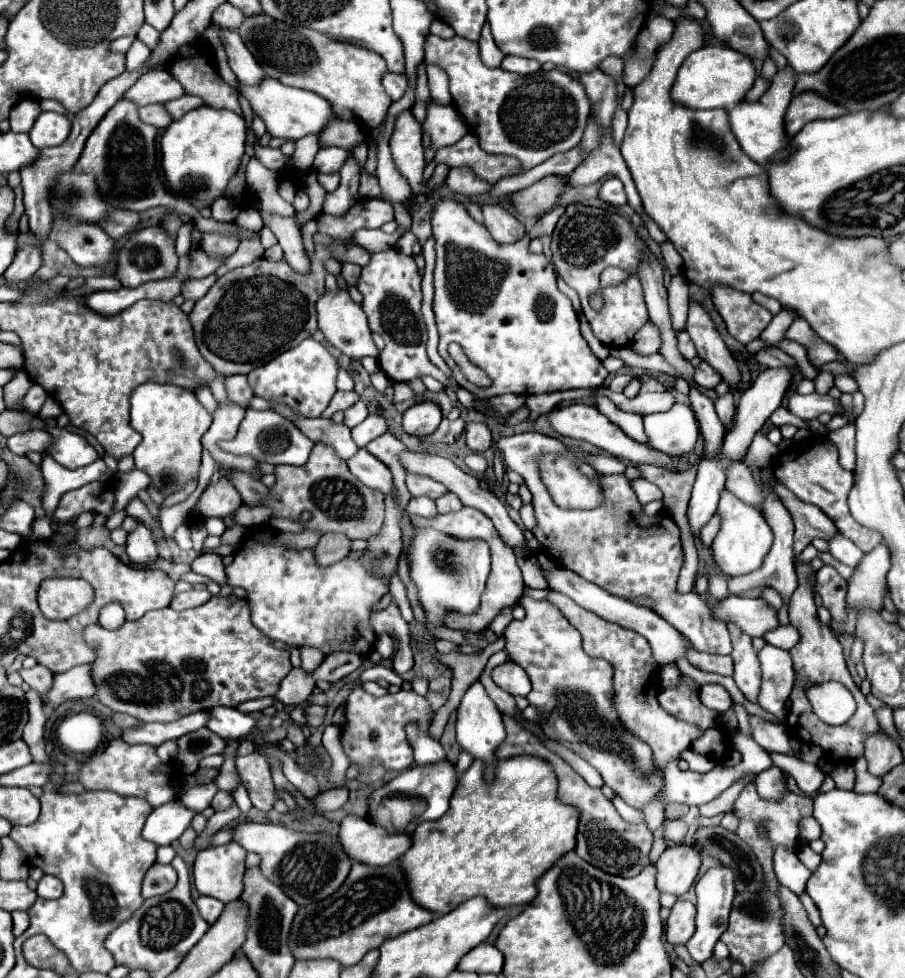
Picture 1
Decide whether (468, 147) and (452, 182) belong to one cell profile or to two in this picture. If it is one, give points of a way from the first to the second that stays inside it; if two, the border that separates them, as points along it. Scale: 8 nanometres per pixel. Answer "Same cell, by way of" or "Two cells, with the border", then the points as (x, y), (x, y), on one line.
Two cells, with the border (449, 168), (469, 169), (478, 179), (487, 181), (493, 186)

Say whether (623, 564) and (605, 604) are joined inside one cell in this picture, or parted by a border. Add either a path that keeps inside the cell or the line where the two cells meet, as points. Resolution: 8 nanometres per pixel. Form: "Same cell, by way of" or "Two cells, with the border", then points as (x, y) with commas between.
Two cells, with the border (557, 566), (565, 567), (565, 570), (577, 573), (580, 577), (602, 587), (609, 594), (629, 600)

